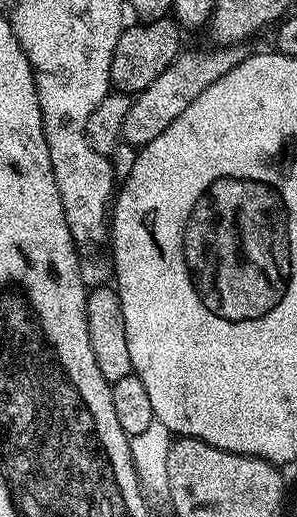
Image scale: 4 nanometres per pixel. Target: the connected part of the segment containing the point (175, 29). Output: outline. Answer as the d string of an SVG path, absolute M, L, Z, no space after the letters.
M164 16L137 24L141 25L130 24L123 31L123 35L119 35L109 72L112 88L116 92L130 95L142 93L144 89L151 87L151 83L155 83L155 79L159 79L159 75L163 75L163 71L167 71L167 67L171 67L171 63L183 51L183 30L176 20Z

